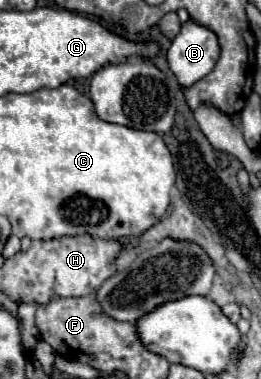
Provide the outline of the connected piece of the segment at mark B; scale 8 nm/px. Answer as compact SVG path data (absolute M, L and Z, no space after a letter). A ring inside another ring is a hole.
M189 19L181 25L179 35L171 41L167 61L179 85L191 87L213 71L219 53L221 47L217 35L211 29Z

